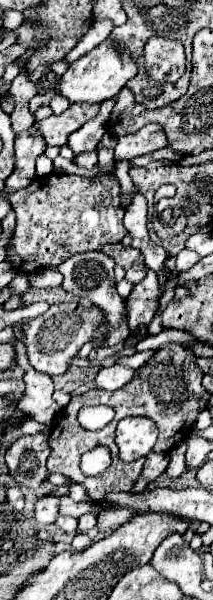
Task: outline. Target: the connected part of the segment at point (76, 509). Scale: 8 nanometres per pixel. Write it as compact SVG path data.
M67 495L61 497L59 515L63 515L63 517L81 517L83 513L89 513L89 511L99 513L99 507L95 507L95 505L91 503L91 499L81 501L81 503L75 503L75 501L73 501L71 497L67 497Z

